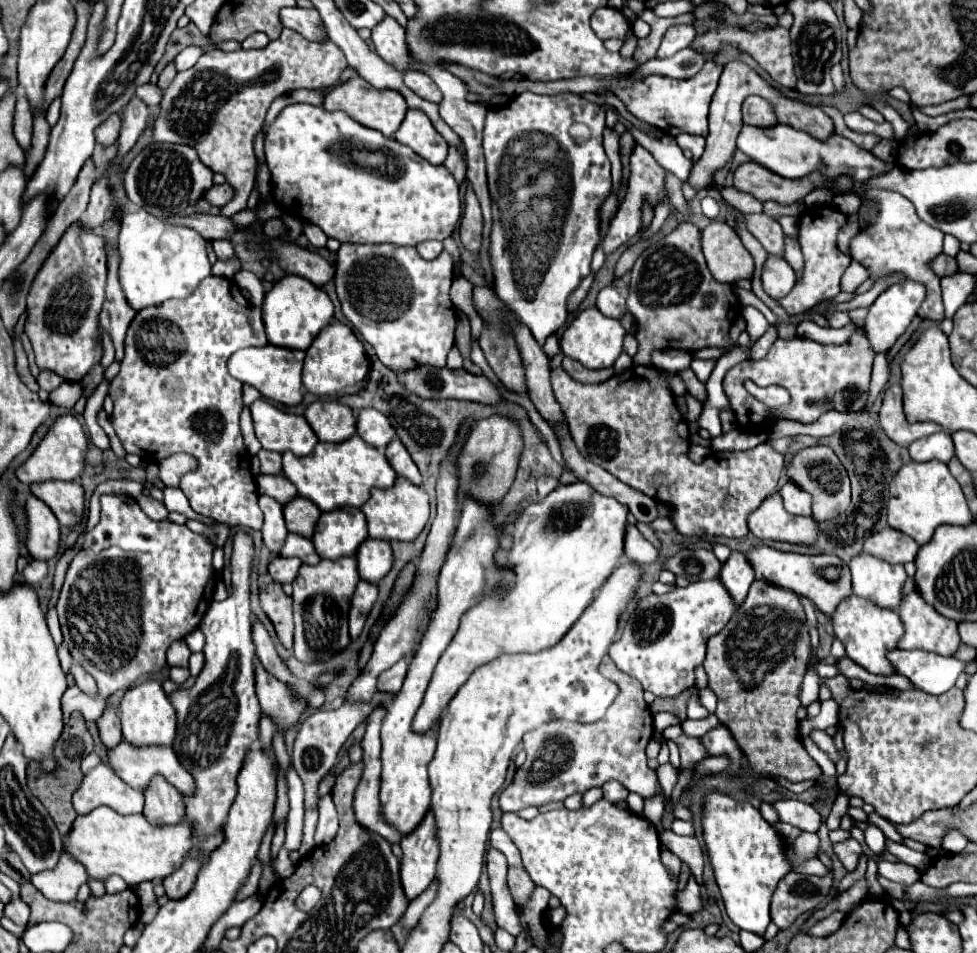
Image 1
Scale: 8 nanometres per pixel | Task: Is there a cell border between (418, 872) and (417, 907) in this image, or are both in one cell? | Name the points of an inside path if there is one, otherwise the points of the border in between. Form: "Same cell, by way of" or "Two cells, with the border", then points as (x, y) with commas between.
Two cells, with the border (409, 902), (422, 895), (430, 887), (435, 877)

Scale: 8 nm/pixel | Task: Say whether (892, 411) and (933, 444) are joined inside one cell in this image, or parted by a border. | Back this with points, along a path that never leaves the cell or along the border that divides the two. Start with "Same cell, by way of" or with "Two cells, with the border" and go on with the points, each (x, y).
Two cells, with the border (908, 448), (914, 441), (934, 433), (939, 433), (942, 429)

